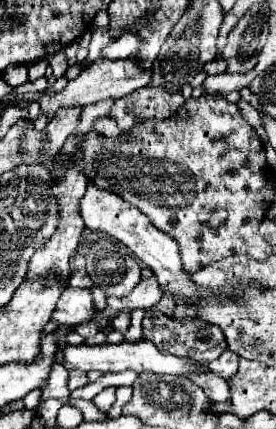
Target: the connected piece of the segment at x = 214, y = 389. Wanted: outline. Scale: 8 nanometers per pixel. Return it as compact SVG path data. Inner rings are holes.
M212 372L212 378L210 378L210 374L200 374L200 378L190 378L196 386L200 386L204 392L206 392L206 396L212 400L212 402L226 402L228 398L230 398L230 388L228 388L228 382L222 378L222 376L218 376L218 374L214 374Z

